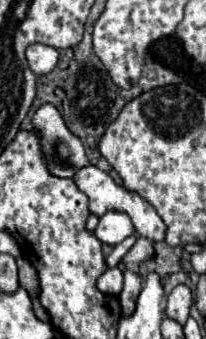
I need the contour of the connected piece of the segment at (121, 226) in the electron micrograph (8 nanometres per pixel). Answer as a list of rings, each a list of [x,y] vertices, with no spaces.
[[[105,212],[99,218],[99,224],[95,228],[95,236],[103,244],[109,244],[109,246],[119,244],[121,240],[125,240],[133,232],[135,232],[133,222],[125,212]]]

